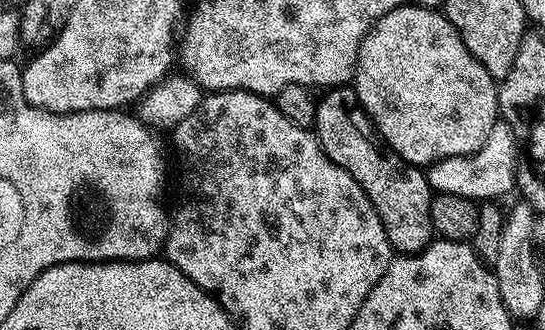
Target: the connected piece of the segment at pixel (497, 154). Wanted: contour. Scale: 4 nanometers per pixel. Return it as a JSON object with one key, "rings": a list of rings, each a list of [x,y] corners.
{"rings":[[[496,120],[485,144],[476,154],[453,156],[431,163],[425,170],[427,182],[435,194],[452,194],[476,200],[499,200],[495,198],[516,189],[515,172],[521,165],[518,149],[520,147],[509,123]]]}

